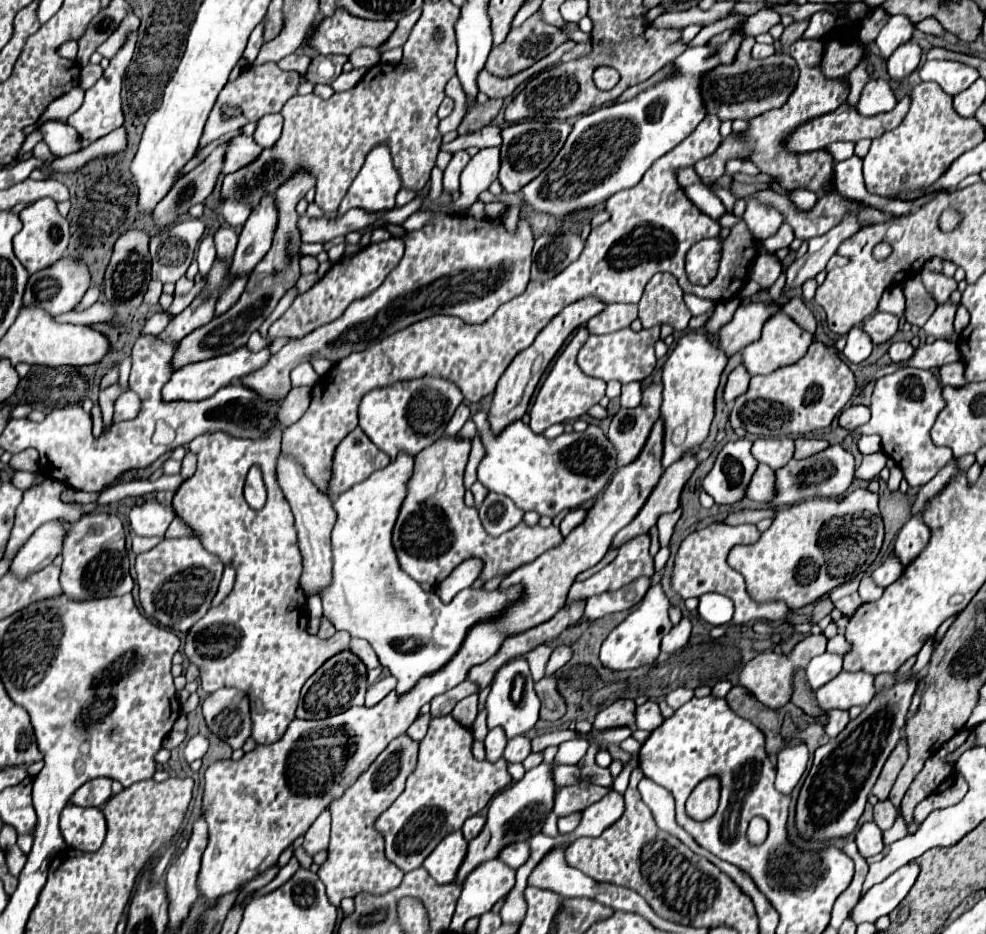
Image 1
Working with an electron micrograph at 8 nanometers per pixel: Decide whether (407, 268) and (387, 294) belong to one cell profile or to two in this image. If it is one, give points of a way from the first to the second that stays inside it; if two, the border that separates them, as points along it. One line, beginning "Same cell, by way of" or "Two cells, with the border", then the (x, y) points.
Same cell, by way of (402, 283)

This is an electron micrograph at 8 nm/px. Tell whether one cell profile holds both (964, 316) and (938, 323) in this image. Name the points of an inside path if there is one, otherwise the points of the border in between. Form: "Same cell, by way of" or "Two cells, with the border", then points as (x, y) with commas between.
Two cells, with the border (954, 331), (953, 323), (958, 309), (958, 305)

